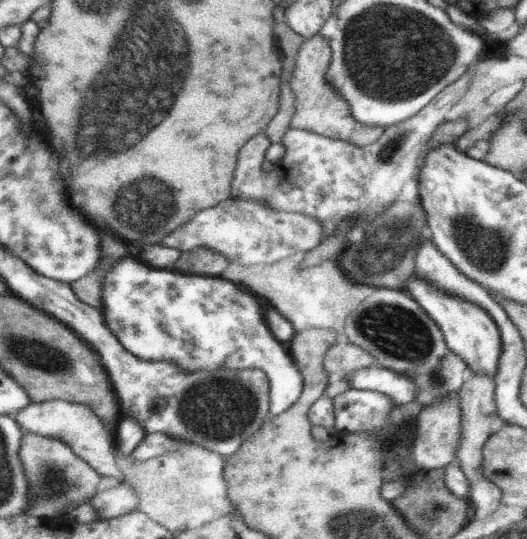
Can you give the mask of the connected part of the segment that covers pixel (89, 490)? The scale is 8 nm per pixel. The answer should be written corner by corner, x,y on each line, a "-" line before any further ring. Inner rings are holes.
24,430
24,432
25,440
23,440
21,450
23,450
23,460
25,460
27,466
27,474
31,478
31,494
35,496
30,515
51,521
59,514
70,512
72,510
71,506
73,506
73,509
75,509
75,506
81,507
83,502
91,501
91,498
95,499
100,495
101,484
99,482
101,482
102,475
85,458
82,458
73,447
57,438
49,438
49,436
43,436
43,434
33,434
33,432
27,430

